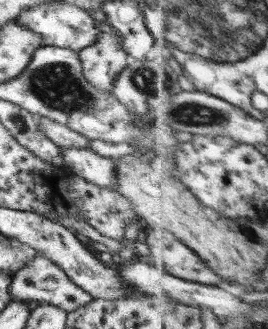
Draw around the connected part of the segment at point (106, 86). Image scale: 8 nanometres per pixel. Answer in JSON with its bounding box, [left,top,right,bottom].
[78,21,130,91]

